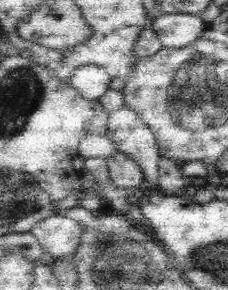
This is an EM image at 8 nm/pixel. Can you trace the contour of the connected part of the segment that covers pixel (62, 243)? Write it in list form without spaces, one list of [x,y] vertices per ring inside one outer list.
[[[58,214],[37,222],[30,232],[47,252],[48,260],[56,260],[67,259],[74,254],[83,230],[66,214]]]

